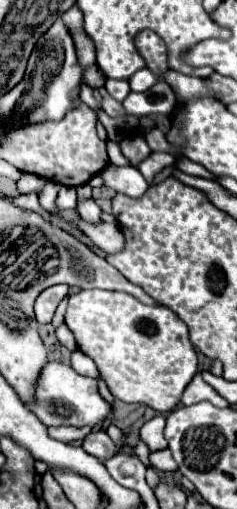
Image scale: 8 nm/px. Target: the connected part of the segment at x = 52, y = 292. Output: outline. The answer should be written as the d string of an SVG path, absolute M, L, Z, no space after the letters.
M53 285L53 287L47 287L45 291L41 291L37 301L35 301L35 317L37 317L37 321L39 323L51 323L59 301L67 293L69 293L67 285Z

